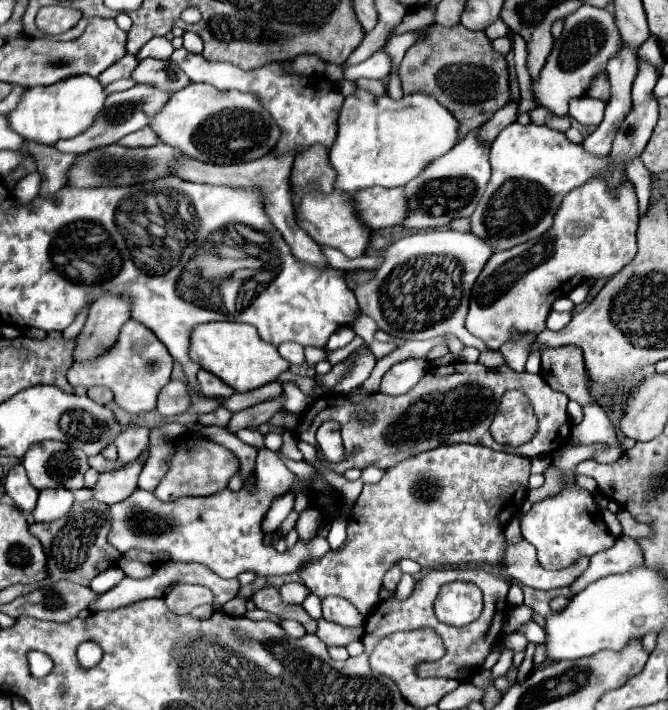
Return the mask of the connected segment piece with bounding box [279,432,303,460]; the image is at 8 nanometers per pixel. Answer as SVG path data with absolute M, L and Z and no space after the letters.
M283 432L283 446L279 450L291 460L303 460L301 452L297 450L297 438L291 432Z

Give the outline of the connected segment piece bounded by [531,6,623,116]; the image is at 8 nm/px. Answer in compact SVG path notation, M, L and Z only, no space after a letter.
M581 6L565 18L565 28L555 42L539 78L531 82L531 94L541 106L559 116L565 116L569 112L569 102L573 98L581 98L587 92L591 80L605 72L607 62L617 56L621 48L623 40L615 24L615 16L605 8Z

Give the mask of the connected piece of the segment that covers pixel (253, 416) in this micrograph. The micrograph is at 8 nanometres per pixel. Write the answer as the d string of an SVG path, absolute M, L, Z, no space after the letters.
M279 396L279 400L267 400L263 404L257 404L257 406L251 406L247 410L241 410L241 412L235 412L227 424L227 430L229 432L237 432L241 428L255 428L255 426L261 426L265 424L277 410L283 408L283 396Z

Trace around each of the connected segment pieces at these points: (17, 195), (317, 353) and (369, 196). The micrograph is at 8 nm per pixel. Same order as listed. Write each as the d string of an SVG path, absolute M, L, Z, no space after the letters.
M37 172L23 176L23 178L17 182L17 186L15 186L13 198L15 198L19 204L31 202L31 200L39 194L39 184L41 184L41 176L39 176Z
M305 348L305 358L307 358L307 364L317 364L321 360L327 360L327 350L323 350L323 348Z
M367 188L353 194L357 212L371 230L399 226L409 216L403 188Z

